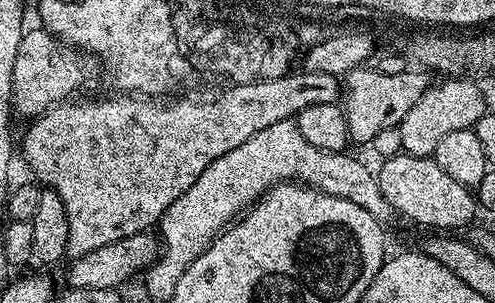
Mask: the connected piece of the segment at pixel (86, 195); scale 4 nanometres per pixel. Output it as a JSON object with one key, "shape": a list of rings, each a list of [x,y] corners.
{"shape":[[[304,69],[296,71],[294,70],[287,75],[281,75],[277,79],[261,77],[256,81],[238,83],[230,86],[230,91],[221,91],[218,95],[211,96],[210,99],[179,99],[180,97],[168,99],[142,94],[113,93],[108,97],[103,97],[107,99],[85,99],[82,103],[61,101],[56,105],[50,106],[44,113],[38,114],[34,118],[38,119],[25,131],[25,140],[21,143],[21,151],[25,154],[25,159],[29,162],[29,167],[33,170],[34,177],[38,179],[39,182],[37,183],[55,192],[63,201],[65,212],[67,213],[67,229],[69,230],[68,254],[73,257],[86,255],[91,253],[91,249],[99,249],[102,245],[111,245],[123,237],[140,235],[156,228],[161,222],[161,217],[167,209],[167,205],[171,205],[171,201],[175,201],[175,197],[183,197],[183,193],[187,193],[187,189],[191,189],[191,185],[195,185],[195,181],[201,176],[202,168],[206,168],[207,165],[211,165],[219,157],[223,157],[223,153],[231,153],[231,149],[243,145],[243,141],[247,141],[247,137],[255,137],[255,133],[259,133],[259,129],[267,129],[267,125],[275,125],[275,121],[293,119],[298,111],[307,109],[307,105],[323,105],[324,103],[338,102],[338,76],[328,75],[327,73],[315,73],[314,71],[306,71]]]}

